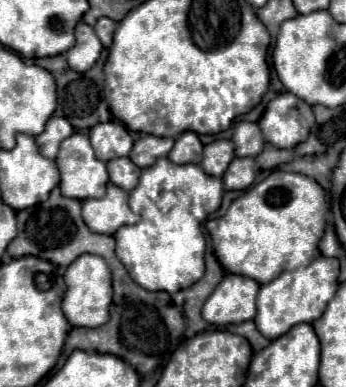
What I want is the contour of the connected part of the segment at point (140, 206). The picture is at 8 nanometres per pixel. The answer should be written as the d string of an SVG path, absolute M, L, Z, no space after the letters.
M159 158L153 166L145 168L137 188L131 192L129 198L129 208L133 210L135 216L139 216L139 222L133 226L121 226L115 232L115 240L117 240L115 254L127 268L133 282L137 282L145 290L165 290L173 294L201 280L205 272L203 222L211 212L215 212L221 206L221 196L223 196L221 180L205 174L199 164L177 166L169 158Z

